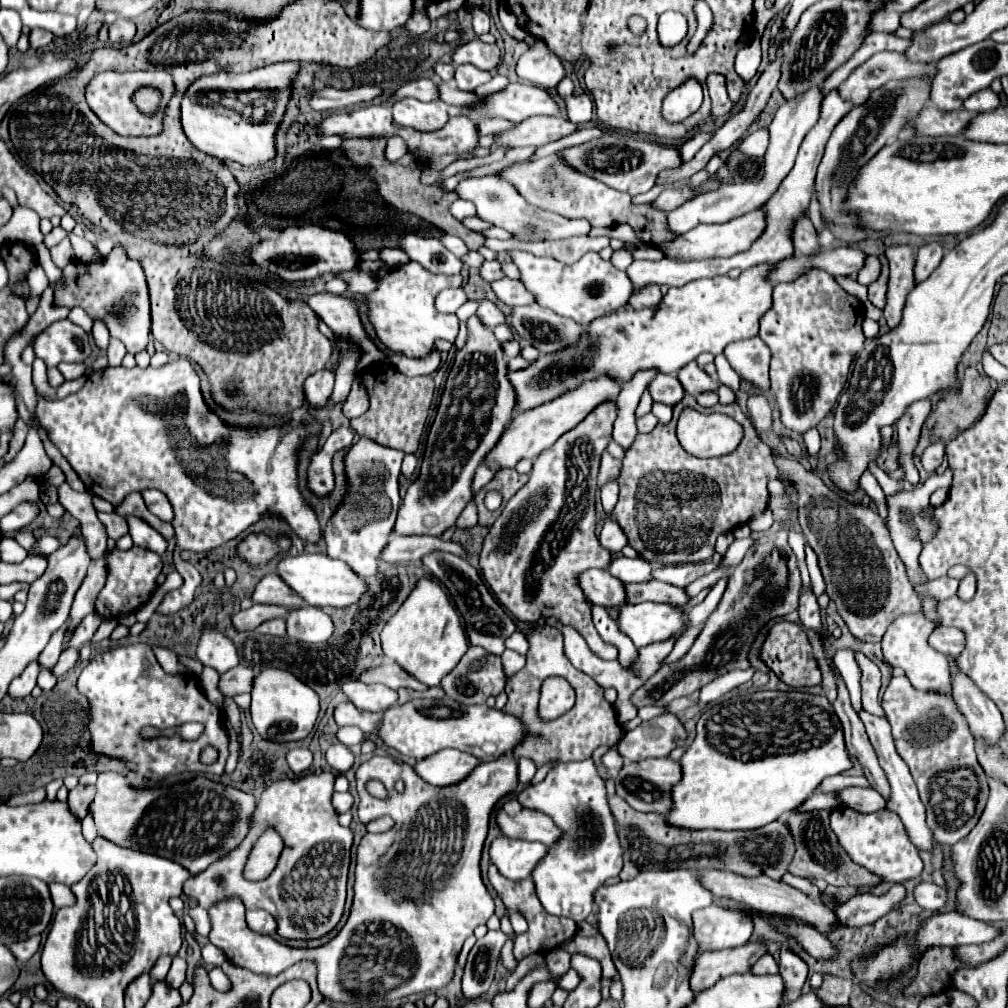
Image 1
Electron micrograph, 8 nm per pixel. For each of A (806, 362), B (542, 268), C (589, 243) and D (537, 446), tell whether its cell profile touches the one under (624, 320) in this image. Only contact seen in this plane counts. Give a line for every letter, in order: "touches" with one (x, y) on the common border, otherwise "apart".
A: touches (767, 310)
B: touches (605, 314)
C: apart
D: touches (569, 390)

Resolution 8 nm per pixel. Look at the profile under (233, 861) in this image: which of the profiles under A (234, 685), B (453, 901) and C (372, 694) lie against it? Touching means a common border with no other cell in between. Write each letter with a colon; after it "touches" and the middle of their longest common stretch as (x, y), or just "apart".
A: apart
B: touches (209, 914)
C: apart

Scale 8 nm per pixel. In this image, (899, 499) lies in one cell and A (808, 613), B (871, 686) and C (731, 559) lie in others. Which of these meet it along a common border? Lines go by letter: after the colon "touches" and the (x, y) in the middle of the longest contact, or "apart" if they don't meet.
A: apart
B: apart
C: apart

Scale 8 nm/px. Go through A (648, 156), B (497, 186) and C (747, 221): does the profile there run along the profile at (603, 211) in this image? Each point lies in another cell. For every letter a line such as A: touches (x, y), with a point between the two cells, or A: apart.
A: touches (592, 177)
B: touches (542, 207)
C: touches (664, 240)

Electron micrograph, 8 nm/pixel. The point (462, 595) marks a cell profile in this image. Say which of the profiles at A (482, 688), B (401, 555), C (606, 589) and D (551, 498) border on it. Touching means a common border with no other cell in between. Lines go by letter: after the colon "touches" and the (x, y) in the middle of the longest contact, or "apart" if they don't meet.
A: touches (485, 650)
B: touches (445, 551)
C: apart
D: touches (497, 600)

